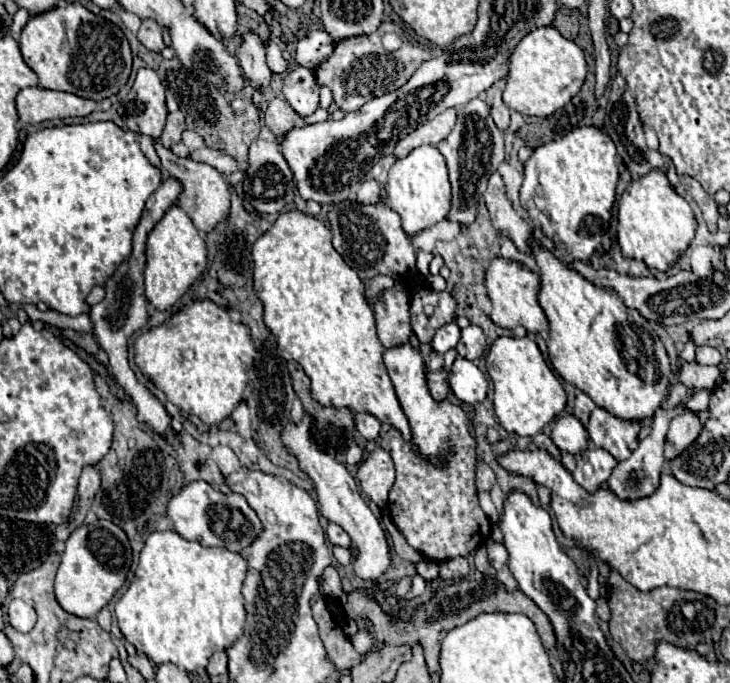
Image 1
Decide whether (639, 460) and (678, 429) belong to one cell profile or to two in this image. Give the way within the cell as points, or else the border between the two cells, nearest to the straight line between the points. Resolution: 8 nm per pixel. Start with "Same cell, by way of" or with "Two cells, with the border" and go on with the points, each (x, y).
Two cells, with the border (666, 461), (664, 445), (669, 424), (675, 416), (681, 416), (685, 410), (688, 410)

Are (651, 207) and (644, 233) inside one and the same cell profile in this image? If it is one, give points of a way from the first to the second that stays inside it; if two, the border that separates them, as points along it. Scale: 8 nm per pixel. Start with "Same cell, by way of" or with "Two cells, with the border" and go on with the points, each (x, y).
Same cell, by way of (650, 220)

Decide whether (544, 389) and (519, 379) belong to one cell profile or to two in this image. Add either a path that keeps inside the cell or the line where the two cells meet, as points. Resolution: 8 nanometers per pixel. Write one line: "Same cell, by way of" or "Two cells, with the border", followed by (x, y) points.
Same cell, by way of (525, 368)

